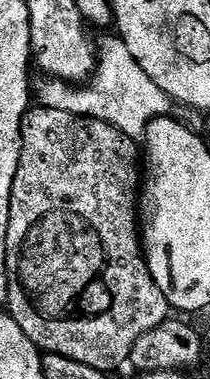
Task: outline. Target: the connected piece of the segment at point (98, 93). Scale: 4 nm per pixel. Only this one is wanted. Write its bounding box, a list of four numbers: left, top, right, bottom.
[38,34,174,141]

